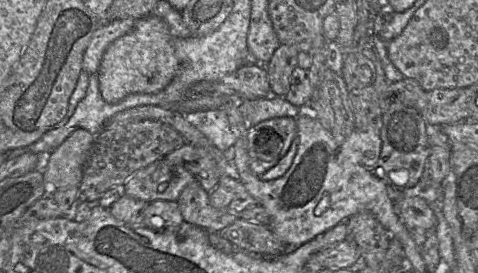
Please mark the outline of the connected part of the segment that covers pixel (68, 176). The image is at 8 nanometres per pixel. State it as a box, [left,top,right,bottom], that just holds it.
[43,128,94,188]

